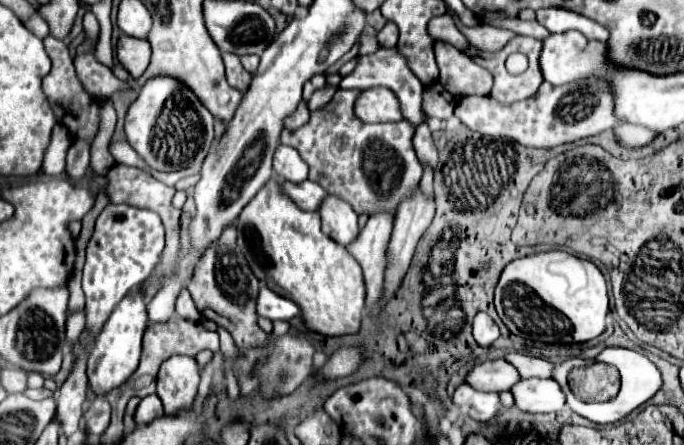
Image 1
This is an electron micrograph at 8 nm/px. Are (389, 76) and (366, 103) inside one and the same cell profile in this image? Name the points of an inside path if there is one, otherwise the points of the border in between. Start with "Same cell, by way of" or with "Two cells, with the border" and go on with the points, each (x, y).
Two cells, with the border (361, 90), (366, 90), (369, 88), (379, 86), (391, 89), (391, 92), (394, 92), (395, 96), (398, 96), (404, 120)

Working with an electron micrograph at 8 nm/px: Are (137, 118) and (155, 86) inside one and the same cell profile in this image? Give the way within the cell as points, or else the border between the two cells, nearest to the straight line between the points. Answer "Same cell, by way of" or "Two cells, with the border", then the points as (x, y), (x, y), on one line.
Same cell, by way of (145, 102)

